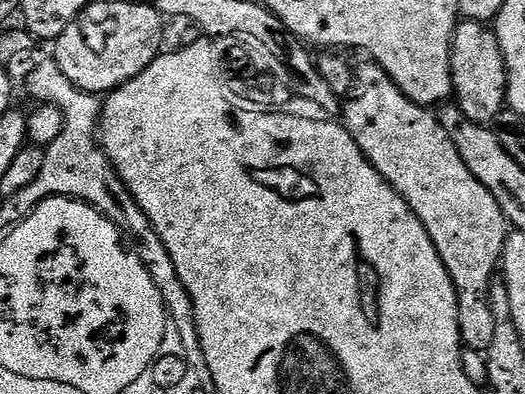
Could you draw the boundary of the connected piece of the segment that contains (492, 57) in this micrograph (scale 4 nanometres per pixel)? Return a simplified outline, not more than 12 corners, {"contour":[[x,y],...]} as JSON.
{"contour":[[460,21],[451,89],[469,120],[494,123],[507,65],[494,29]]}

